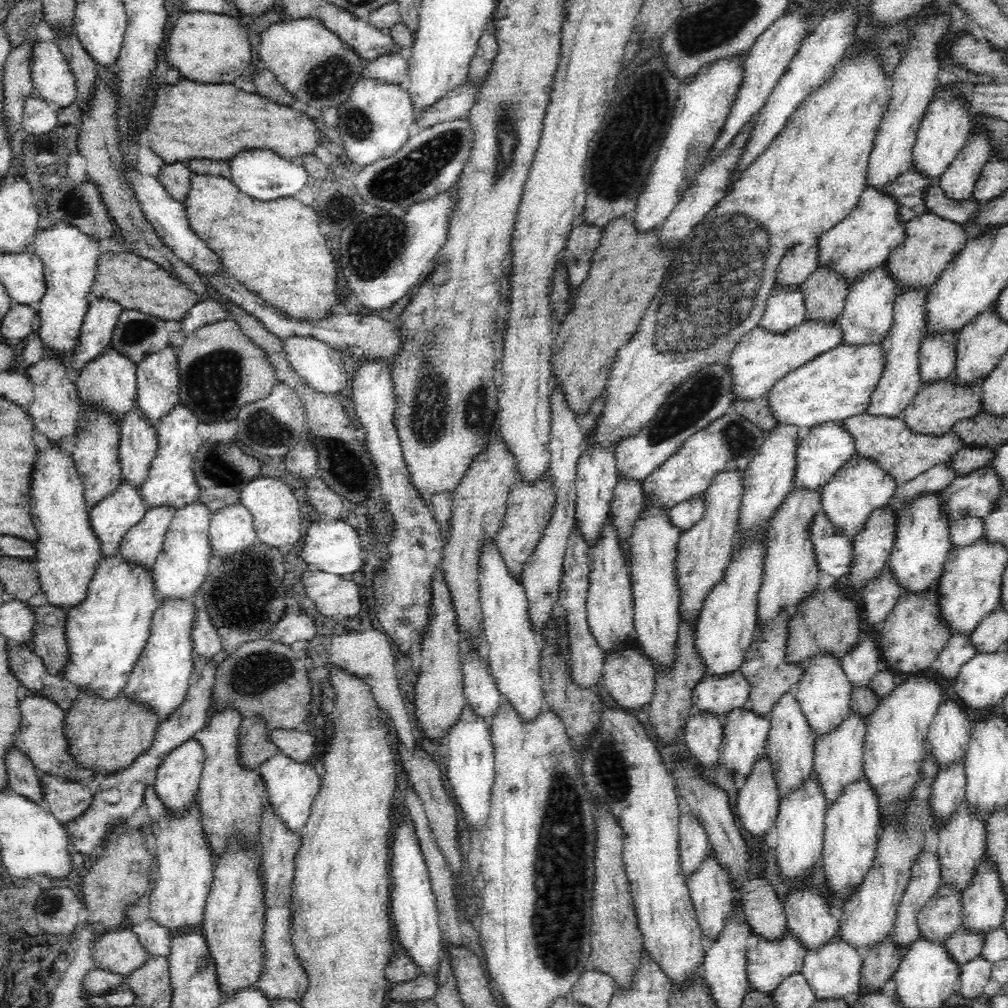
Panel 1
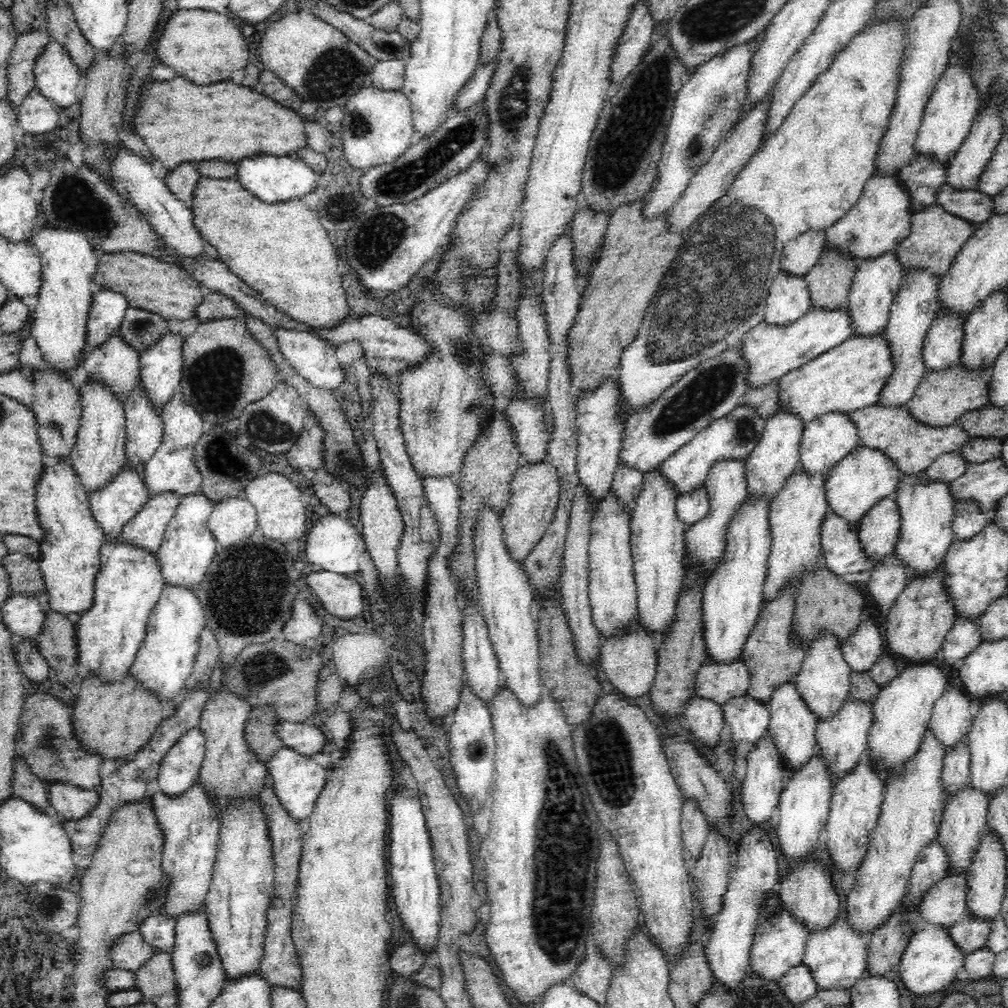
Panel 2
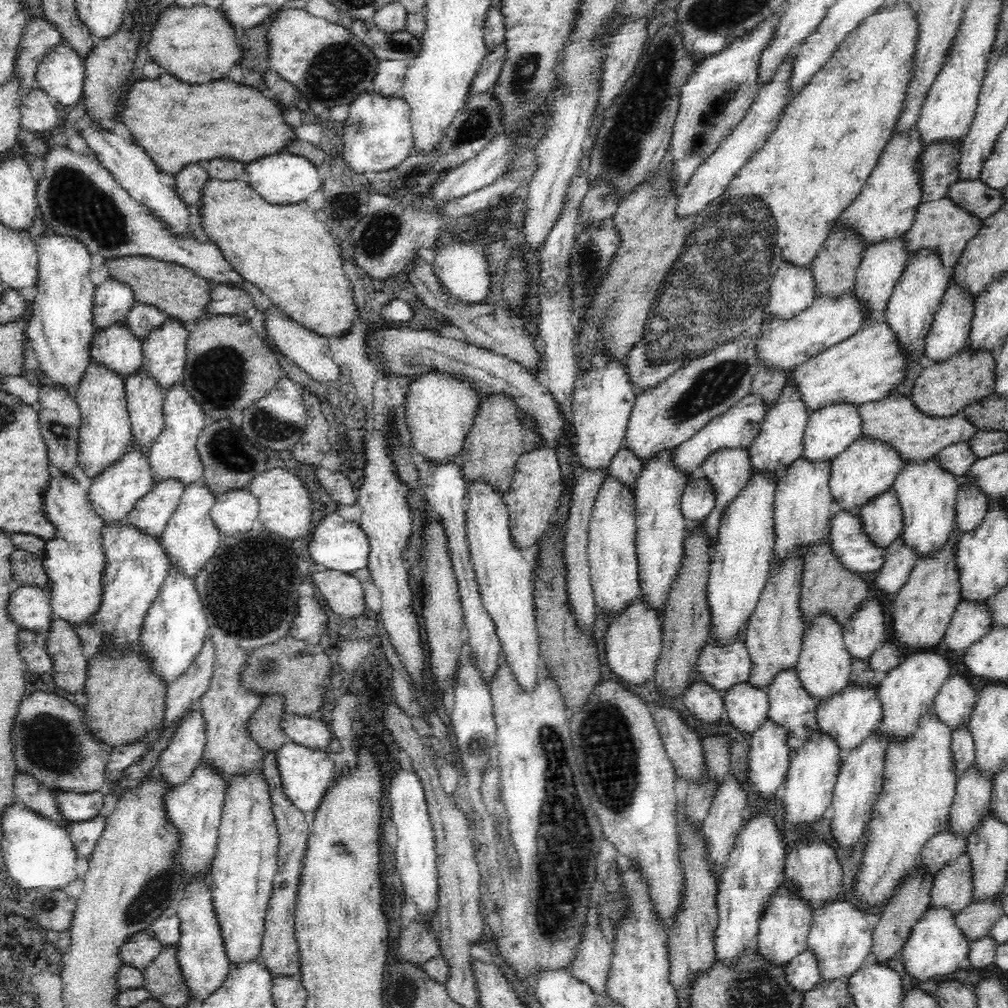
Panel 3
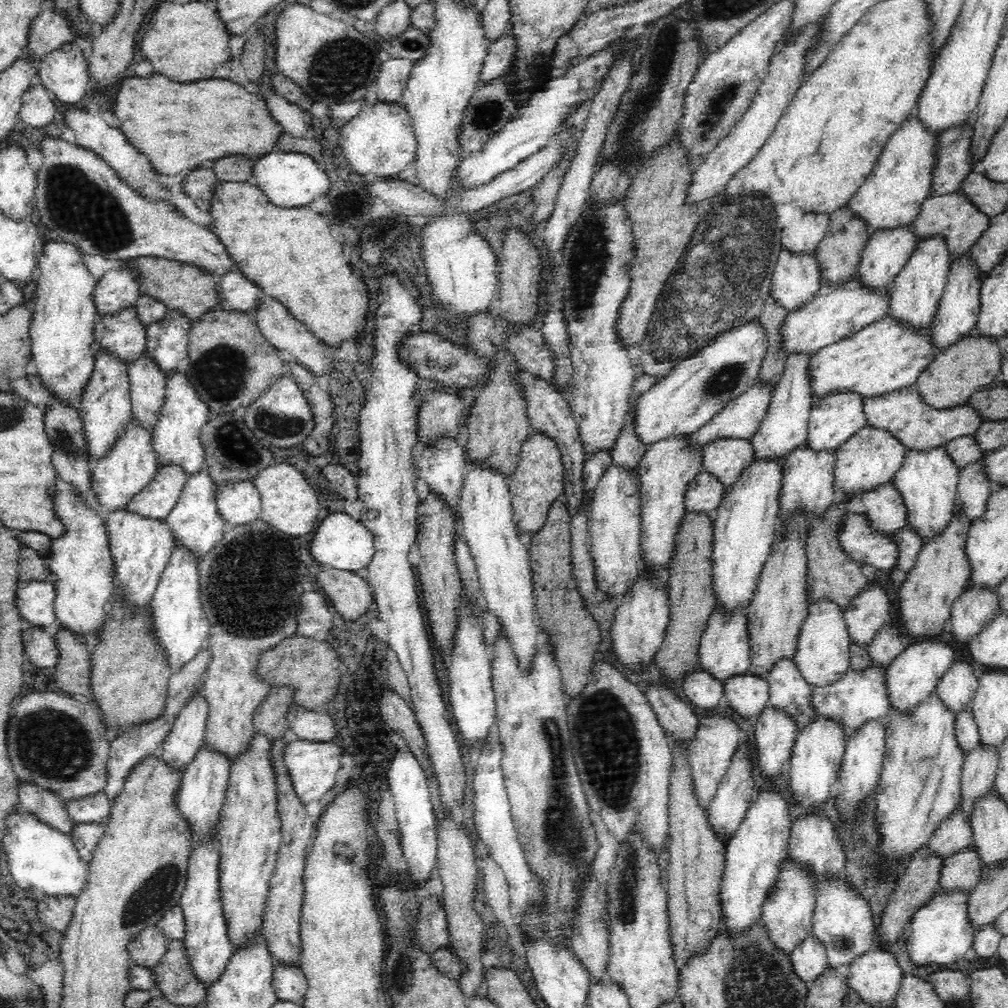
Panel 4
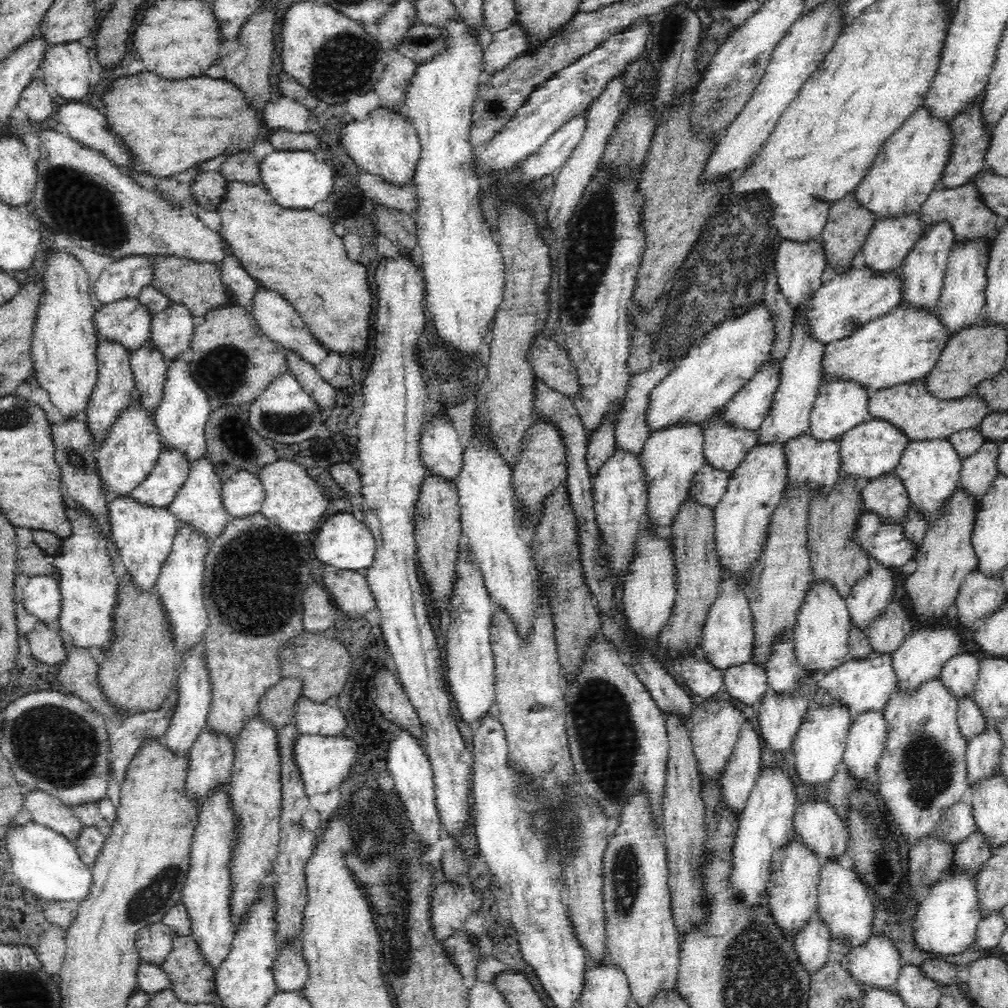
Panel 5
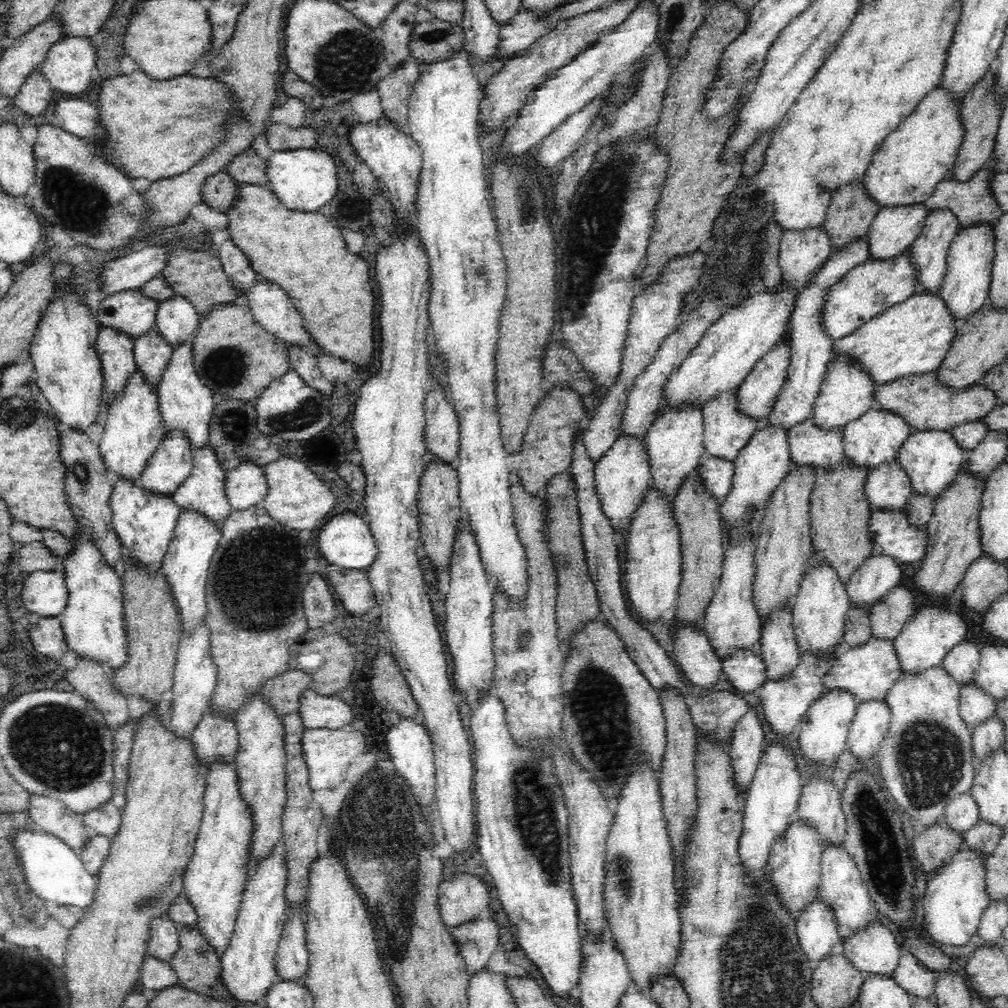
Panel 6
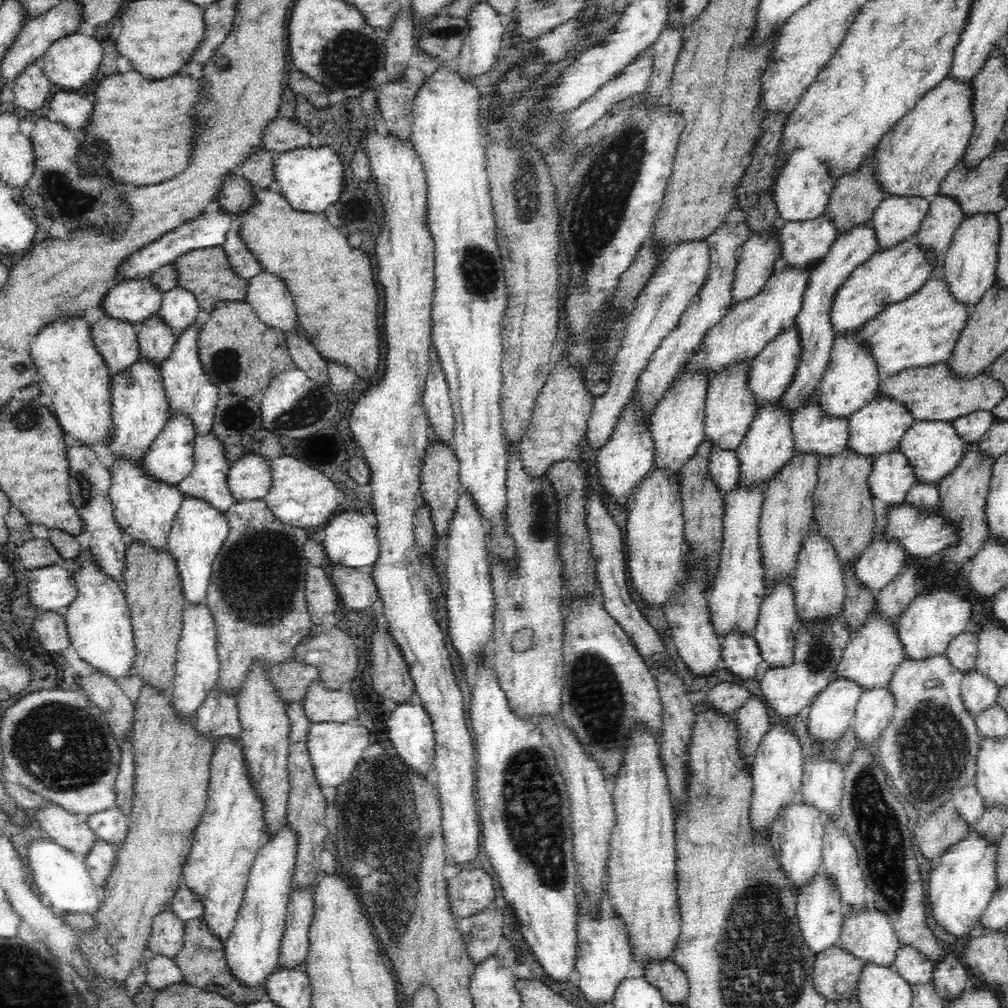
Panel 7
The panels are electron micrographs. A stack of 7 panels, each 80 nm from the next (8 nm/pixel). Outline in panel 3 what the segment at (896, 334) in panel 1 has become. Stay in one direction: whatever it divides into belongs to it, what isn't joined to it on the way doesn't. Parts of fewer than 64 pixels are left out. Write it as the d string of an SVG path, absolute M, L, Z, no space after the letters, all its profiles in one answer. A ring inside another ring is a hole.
M923 248L911 256L902 275L896 280L892 296L884 312L884 318L909 350L908 380L892 390L891 394L908 393L914 386L914 379L924 366L921 365L920 360L925 356L923 353L926 338L952 276L952 270L944 265L938 249Z

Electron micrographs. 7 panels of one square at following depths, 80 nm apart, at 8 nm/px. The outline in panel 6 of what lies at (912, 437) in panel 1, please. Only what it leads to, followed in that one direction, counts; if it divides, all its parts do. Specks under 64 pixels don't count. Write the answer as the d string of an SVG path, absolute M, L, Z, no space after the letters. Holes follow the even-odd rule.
M936 369L920 374L902 375L890 382L878 383L875 386L874 408L887 408L902 414L914 429L950 429L962 422L972 422L984 418L997 405L998 395L986 383L973 382L965 387L950 387L942 383Z

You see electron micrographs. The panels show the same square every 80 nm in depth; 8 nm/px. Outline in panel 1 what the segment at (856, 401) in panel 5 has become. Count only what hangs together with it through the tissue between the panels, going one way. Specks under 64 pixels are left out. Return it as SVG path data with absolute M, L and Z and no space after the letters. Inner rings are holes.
M828 420L808 427L801 433L796 450L796 474L794 484L804 487L824 486L828 479L855 454L856 443L852 433L848 432L847 426L842 421Z

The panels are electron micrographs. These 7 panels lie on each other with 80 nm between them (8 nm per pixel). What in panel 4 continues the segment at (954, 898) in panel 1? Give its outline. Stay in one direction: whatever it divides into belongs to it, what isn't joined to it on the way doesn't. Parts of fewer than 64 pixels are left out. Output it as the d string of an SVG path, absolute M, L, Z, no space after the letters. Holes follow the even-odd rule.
M974 843L957 850L944 860L940 872L940 890L967 888L969 892L976 886L982 874L982 859Z

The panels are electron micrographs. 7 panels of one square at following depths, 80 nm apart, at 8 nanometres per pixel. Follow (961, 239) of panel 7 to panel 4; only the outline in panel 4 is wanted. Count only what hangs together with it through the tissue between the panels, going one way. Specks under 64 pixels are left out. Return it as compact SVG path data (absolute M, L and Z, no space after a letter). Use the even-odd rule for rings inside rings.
M968 250L957 257L952 257L949 264L946 286L932 322L937 353L975 330L981 312L983 276L981 276L981 269L976 264L976 259L972 257L972 251Z

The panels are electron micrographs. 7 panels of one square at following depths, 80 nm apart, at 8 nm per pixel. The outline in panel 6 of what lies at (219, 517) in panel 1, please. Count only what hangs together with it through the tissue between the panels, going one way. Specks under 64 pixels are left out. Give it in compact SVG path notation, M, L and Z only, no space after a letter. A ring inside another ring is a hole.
M252 459L239 462L227 470L225 490L232 509L262 504L268 492L264 465Z

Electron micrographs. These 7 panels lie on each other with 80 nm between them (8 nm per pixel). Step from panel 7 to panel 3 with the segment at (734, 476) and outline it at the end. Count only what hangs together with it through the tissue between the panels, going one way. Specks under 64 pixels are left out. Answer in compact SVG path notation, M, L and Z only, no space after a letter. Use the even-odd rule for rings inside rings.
M701 473L692 478L684 489L682 496L682 513L691 521L706 518L716 506L716 491L714 485Z

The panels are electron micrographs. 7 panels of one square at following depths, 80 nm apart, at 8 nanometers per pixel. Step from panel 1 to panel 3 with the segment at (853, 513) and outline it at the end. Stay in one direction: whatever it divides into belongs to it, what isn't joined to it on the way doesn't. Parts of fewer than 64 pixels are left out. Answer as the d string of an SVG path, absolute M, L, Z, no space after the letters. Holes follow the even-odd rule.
M861 433L855 441L852 441L840 454L832 460L832 472L830 476L830 490L834 499L844 510L854 513L854 506L861 506L872 495L883 493L892 488L896 475L903 467L904 459L892 443L884 441L880 437L872 437Z

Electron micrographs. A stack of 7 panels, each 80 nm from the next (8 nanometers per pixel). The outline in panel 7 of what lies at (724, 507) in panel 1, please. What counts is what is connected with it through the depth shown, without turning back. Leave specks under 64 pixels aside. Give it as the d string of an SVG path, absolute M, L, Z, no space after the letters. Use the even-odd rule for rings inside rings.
M742 357L731 365L721 367L710 377L704 434L714 445L724 449L736 449L742 442L748 425L756 414L757 401L751 387L751 370L754 358Z

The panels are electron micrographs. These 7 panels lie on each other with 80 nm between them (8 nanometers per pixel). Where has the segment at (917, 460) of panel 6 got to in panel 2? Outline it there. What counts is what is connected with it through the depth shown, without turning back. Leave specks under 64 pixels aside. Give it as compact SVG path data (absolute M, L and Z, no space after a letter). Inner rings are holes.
M924 470L904 473L897 482L894 496L900 509L901 528L896 550L913 575L937 567L955 540L952 526L957 500L950 484L942 479L928 479Z

